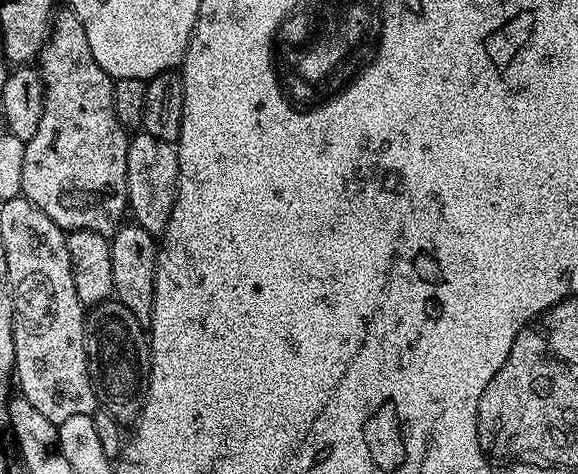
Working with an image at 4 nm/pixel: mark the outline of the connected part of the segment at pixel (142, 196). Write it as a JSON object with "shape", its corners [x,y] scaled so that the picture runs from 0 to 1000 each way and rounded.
{"shape":[[[240,276],[225,287],[221,308],[221,367],[218,418],[230,470],[256,485],[266,500],[279,500],[291,477],[298,435],[308,399],[308,314],[296,297],[263,291],[263,283]]]}

